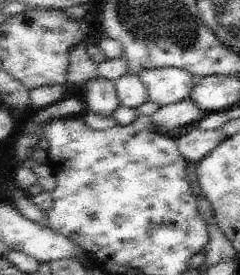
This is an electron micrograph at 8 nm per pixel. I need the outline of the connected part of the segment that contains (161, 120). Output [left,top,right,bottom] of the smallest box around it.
[153,99,208,131]

